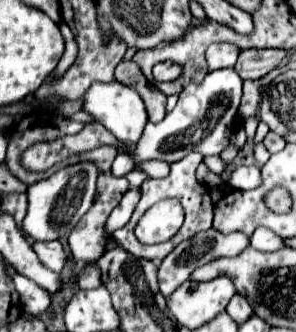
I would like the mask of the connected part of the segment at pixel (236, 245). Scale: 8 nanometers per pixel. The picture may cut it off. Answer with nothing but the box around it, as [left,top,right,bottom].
[158,229,248,297]

